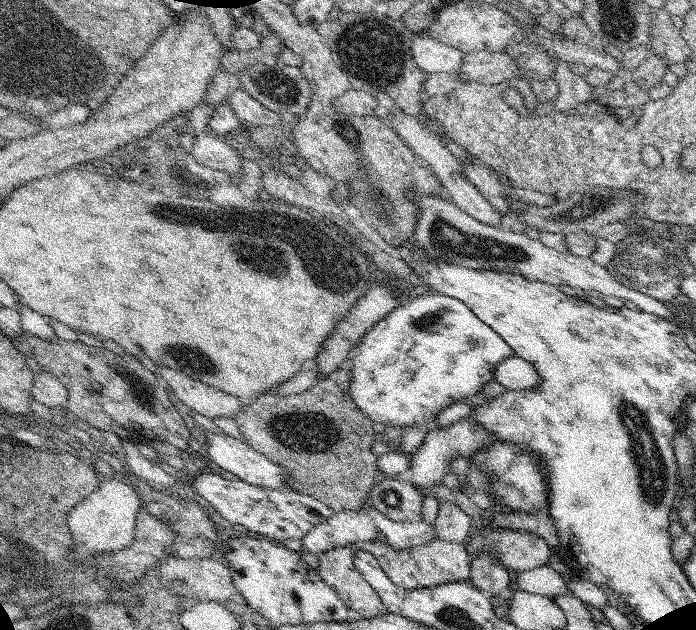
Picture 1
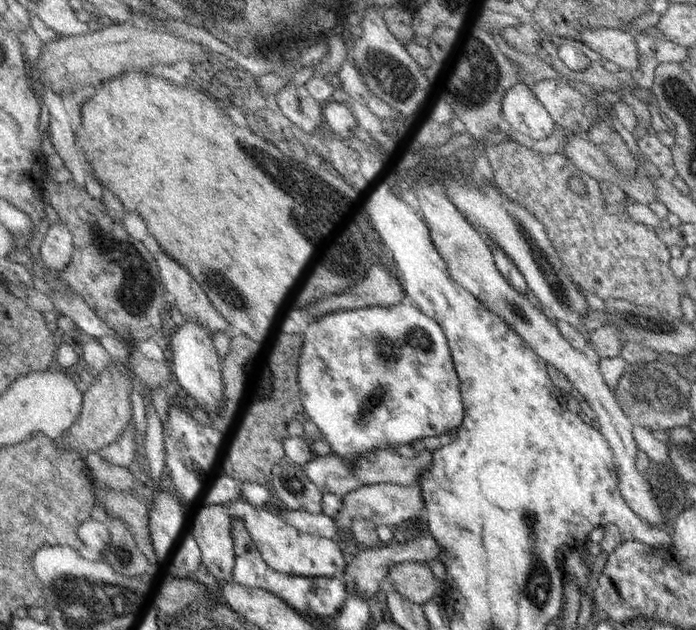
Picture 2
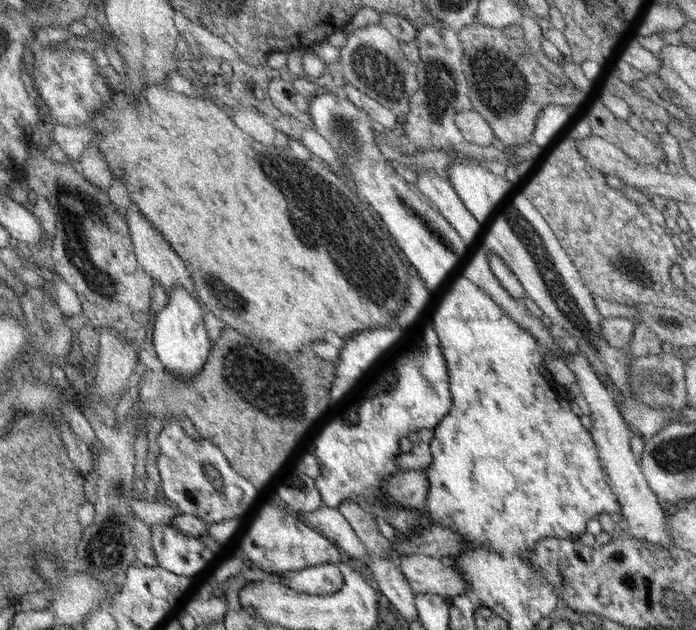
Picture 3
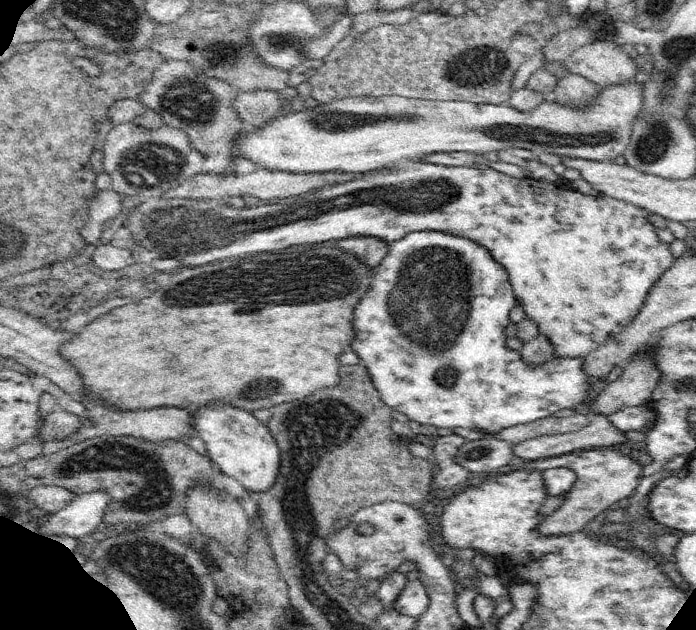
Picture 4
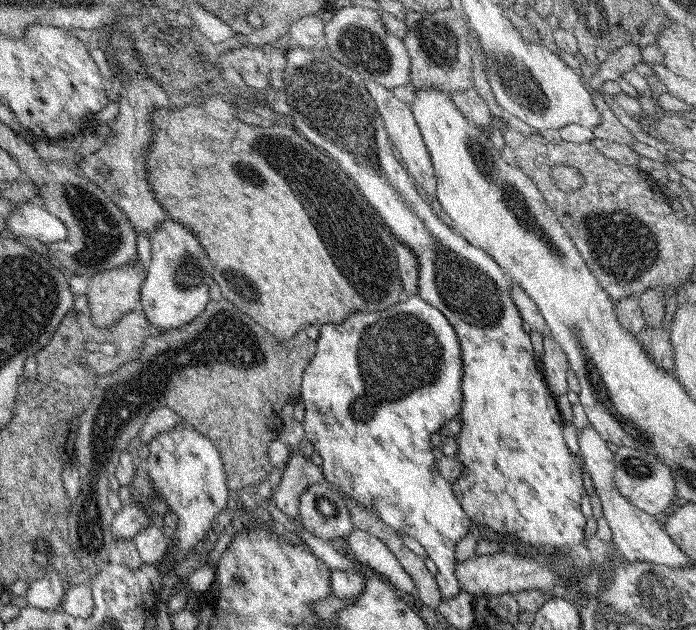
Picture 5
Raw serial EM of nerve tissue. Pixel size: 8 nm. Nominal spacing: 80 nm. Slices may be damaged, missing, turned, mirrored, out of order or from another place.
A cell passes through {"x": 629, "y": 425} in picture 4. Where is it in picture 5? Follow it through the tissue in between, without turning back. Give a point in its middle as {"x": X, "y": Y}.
{"x": 387, "y": 376}

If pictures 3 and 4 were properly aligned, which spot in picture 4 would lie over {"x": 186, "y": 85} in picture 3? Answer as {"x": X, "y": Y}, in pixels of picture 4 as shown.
{"x": 64, "y": 323}

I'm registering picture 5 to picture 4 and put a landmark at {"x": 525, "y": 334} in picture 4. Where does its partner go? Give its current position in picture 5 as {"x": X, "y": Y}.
{"x": 438, "y": 452}

